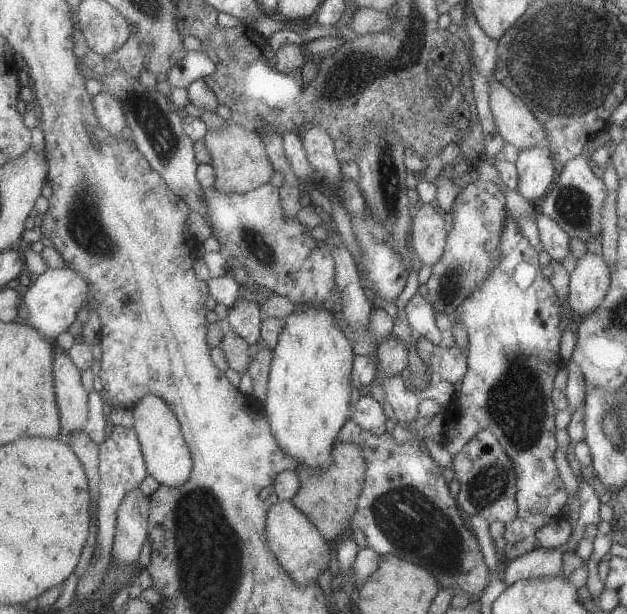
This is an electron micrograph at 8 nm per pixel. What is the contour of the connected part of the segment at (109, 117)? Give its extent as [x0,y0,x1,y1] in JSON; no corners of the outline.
[92,93,127,137]

